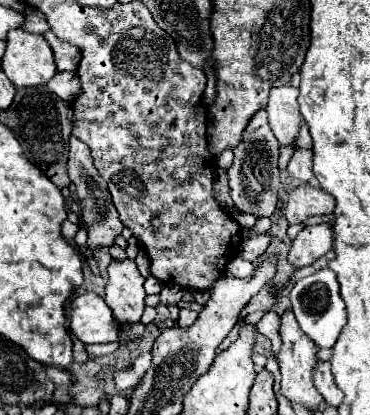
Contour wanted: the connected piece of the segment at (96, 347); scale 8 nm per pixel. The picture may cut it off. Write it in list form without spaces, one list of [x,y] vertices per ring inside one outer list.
[[[112,342],[112,344],[90,344],[90,346],[86,346],[86,350],[88,350],[88,354],[92,354],[92,356],[104,356],[104,354],[116,352],[118,346],[120,346],[118,342]]]

